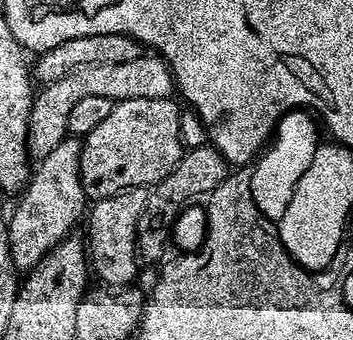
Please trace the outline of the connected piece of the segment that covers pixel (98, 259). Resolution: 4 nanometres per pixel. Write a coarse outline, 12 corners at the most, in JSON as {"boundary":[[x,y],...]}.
{"boundary":[[146,188],[90,206],[89,265],[107,284],[136,280],[135,224]]}

